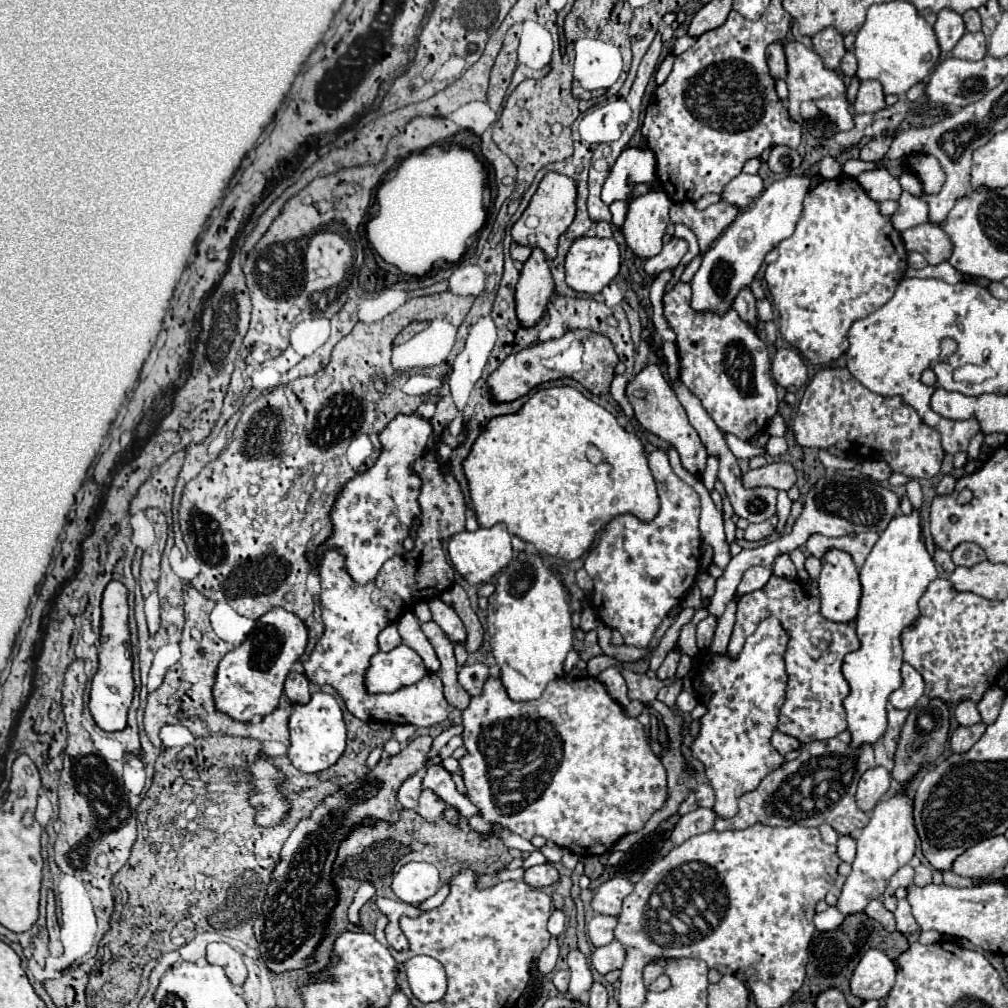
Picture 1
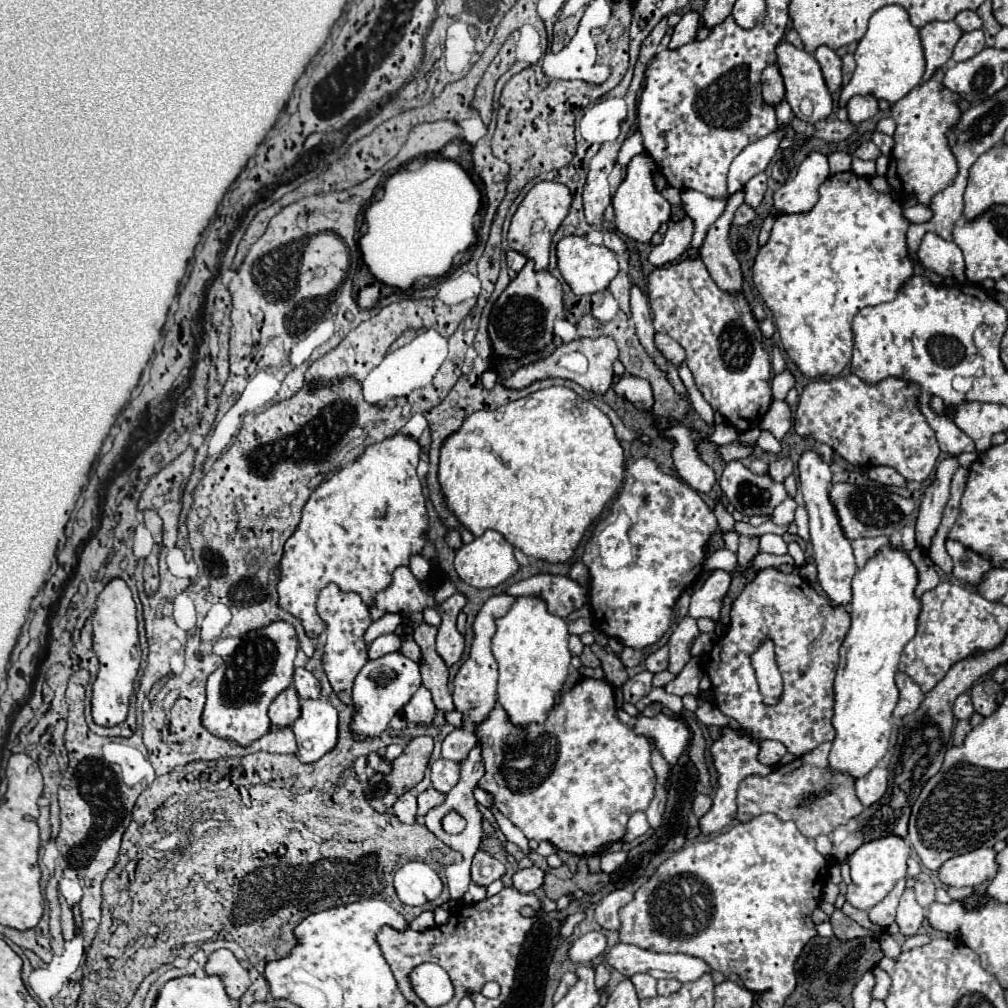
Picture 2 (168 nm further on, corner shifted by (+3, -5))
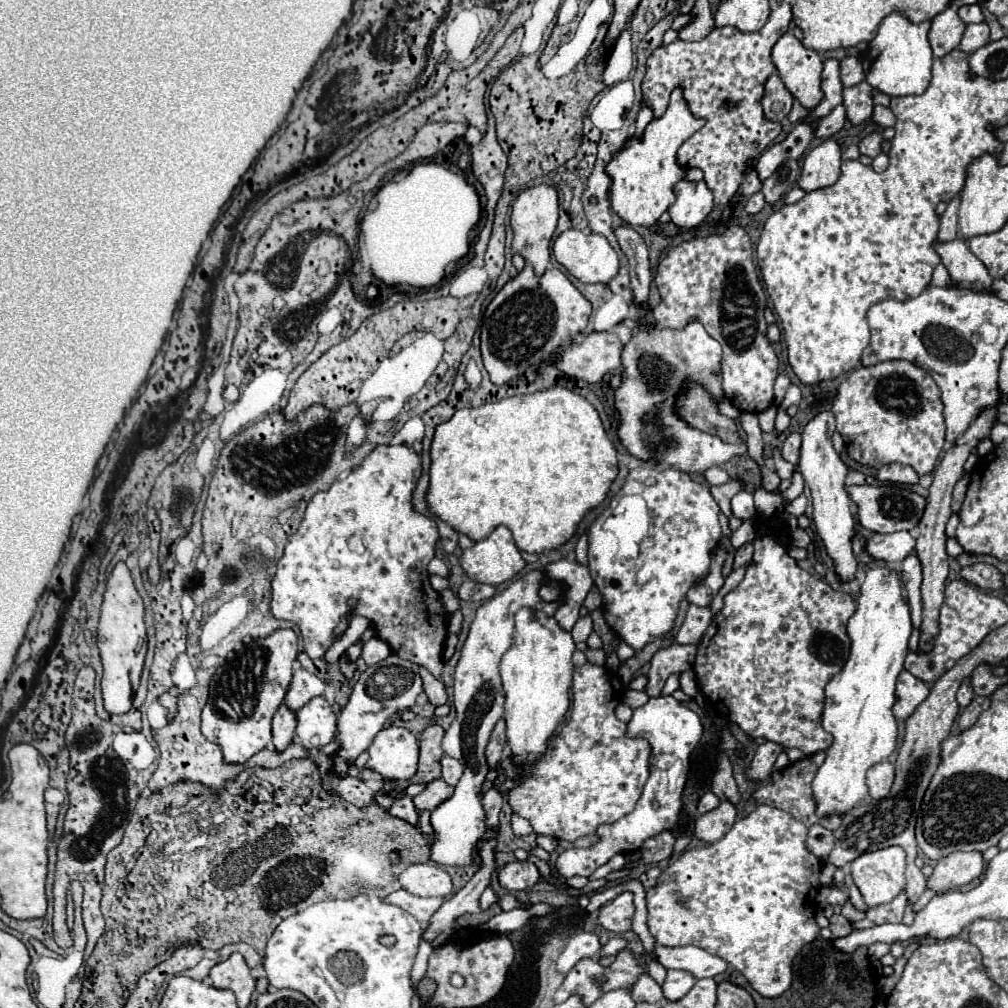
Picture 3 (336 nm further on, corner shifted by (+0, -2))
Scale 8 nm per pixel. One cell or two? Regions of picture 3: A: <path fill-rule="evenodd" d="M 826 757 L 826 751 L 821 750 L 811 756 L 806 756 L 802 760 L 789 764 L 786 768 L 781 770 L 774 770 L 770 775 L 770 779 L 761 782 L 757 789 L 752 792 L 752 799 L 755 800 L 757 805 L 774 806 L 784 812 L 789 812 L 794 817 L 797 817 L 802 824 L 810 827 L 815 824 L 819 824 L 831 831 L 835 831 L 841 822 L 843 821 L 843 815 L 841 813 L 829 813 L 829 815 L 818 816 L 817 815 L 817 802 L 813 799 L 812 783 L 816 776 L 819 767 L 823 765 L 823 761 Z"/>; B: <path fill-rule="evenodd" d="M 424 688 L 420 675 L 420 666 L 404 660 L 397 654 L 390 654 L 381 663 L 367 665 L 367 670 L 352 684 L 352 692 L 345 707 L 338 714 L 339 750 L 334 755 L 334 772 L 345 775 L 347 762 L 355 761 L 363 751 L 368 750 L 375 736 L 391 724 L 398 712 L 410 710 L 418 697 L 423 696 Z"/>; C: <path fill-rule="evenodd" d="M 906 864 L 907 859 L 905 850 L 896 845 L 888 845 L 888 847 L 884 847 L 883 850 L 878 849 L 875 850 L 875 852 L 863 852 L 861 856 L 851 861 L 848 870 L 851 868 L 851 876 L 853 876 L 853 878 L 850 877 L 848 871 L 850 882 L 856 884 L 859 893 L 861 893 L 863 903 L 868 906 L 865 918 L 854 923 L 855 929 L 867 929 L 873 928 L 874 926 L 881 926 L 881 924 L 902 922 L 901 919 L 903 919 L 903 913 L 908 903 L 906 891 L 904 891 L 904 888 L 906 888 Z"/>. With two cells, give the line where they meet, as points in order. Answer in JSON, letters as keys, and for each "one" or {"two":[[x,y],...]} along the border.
{"A":"one","B":"one","C":{"two":[[903,890],[888,902],[868,907]]}}

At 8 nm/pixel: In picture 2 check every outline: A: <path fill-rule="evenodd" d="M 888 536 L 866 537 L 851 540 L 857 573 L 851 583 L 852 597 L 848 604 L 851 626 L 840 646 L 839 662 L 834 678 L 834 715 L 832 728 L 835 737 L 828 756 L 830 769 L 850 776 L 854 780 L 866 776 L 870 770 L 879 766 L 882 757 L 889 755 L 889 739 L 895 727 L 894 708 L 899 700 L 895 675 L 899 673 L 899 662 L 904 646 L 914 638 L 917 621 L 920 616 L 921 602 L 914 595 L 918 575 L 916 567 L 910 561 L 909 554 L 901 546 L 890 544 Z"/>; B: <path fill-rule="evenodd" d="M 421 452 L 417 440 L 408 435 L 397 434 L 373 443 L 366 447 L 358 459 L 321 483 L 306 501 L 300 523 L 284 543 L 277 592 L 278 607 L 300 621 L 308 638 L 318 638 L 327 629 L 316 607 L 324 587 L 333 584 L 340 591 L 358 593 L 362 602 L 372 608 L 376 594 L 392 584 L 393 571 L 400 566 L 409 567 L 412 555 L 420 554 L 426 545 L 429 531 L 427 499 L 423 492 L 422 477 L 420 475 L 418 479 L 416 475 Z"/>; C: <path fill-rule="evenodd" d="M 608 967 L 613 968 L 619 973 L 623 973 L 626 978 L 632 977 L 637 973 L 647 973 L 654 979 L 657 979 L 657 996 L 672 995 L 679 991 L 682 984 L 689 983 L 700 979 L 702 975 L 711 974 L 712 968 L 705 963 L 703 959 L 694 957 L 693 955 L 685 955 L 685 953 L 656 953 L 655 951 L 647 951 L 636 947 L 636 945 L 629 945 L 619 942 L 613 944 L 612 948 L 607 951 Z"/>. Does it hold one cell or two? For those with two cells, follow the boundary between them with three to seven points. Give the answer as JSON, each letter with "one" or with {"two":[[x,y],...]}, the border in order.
{"A":{"two":[[889,544],[887,543],[872,556],[863,567],[857,568]]},"B":"one","C":{"two":[[657,980],[659,978],[674,977],[683,983]]}}

